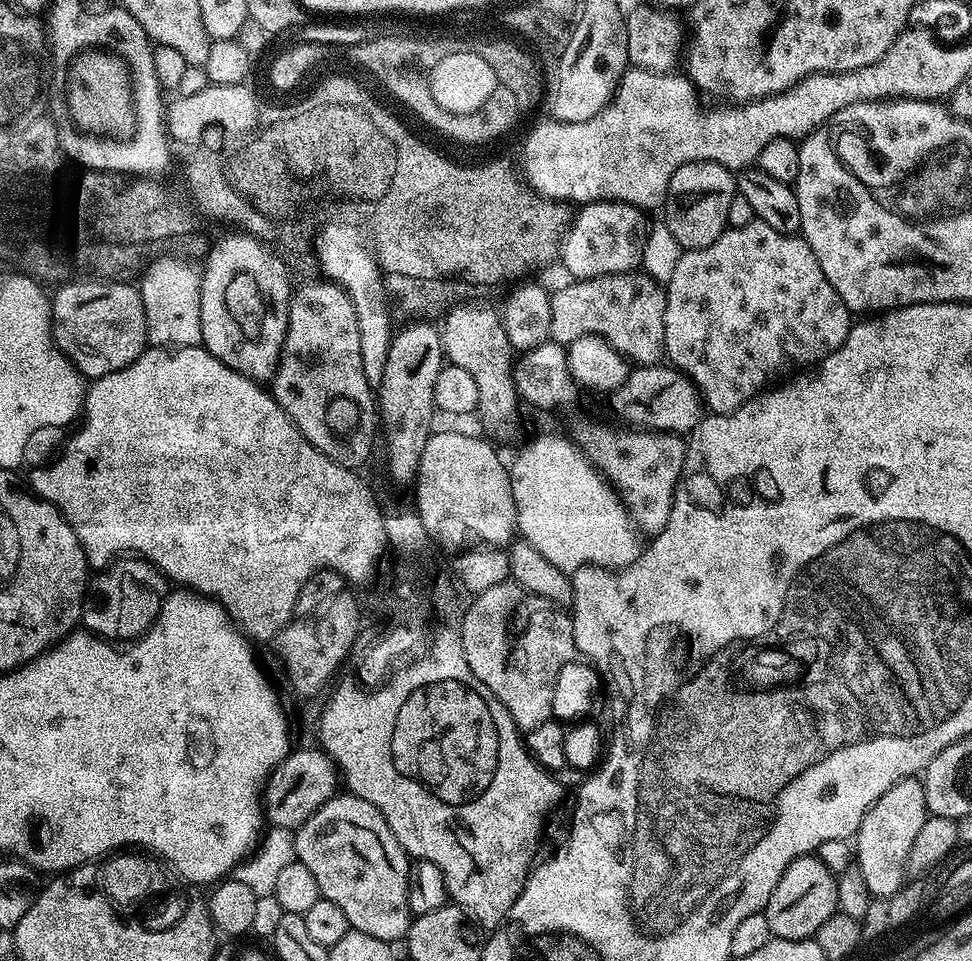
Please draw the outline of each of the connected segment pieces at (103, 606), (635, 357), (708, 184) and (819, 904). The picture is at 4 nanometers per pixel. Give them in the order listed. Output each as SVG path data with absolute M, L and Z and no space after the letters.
M149 562L118 563L101 571L100 580L91 581L90 603L85 607L82 624L87 631L109 642L135 642L151 628L162 610L166 577Z
M640 270L568 282L565 288L551 293L550 337L555 343L567 346L583 336L600 336L633 365L647 366L661 363L664 356L664 319L666 318L664 294L665 289Z
M713 160L683 164L674 170L674 178L670 178L662 205L662 223L678 238L681 249L705 248L710 242L718 242L724 229L729 227L727 214L737 193L738 180L733 169L715 164Z
M809 854L795 859L783 872L774 893L770 894L770 902L765 906L763 914L766 922L770 922L775 939L810 940L815 937L818 926L822 926L826 918L837 912L837 902L837 884L833 871L822 865L815 855Z

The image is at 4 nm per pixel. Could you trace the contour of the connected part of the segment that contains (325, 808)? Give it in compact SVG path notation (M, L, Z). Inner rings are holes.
M337 794L327 800L301 828L295 829L296 859L301 860L314 874L321 897L346 914L349 929L370 934L389 942L403 941L408 934L410 913L408 911L408 874L410 857L394 838L386 818L370 802L351 794Z

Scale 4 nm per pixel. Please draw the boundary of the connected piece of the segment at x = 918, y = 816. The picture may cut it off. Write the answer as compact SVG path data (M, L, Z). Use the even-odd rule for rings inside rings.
M909 778L890 786L890 790L886 790L862 818L854 837L854 864L862 878L866 878L866 886L873 897L892 896L905 885L904 872L909 871L908 859L914 838L918 838L918 830L922 830L929 815L923 783Z

